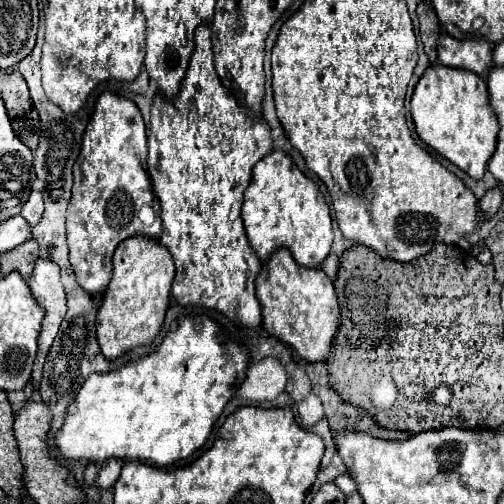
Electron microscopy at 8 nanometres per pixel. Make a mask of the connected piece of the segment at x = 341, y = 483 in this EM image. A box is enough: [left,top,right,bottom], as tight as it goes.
[334,474,356,496]

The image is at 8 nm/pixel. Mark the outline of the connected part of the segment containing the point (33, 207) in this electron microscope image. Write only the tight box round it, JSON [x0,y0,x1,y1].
[20,192,44,226]

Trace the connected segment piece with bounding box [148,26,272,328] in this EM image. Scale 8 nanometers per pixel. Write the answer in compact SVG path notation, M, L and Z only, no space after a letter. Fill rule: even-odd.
M210 26L208 28L198 28L196 30L196 46L190 58L190 66L188 72L180 84L180 92L174 96L174 100L170 104L164 104L164 100L160 96L154 98L152 104L152 118L150 118L150 130L148 130L148 172L150 172L150 180L152 180L152 188L154 194L158 196L160 202L160 210L162 210L162 234L158 238L158 242L170 250L170 256L176 264L176 276L174 276L174 284L172 284L172 296L180 306L202 306L202 308L210 308L216 310L220 314L224 314L234 326L240 328L258 328L262 326L262 306L260 300L256 298L256 286L254 280L258 276L258 272L262 270L260 262L256 260L248 240L246 240L246 232L242 226L242 200L244 200L244 192L252 180L252 168L256 162L260 162L264 156L268 156L272 152L272 140L270 140L270 128L266 124L264 118L260 120L252 120L252 116L248 116L248 112L244 112L244 106L240 106L240 102L220 84L216 70L214 70L214 56L212 56L212 42L210 42Z

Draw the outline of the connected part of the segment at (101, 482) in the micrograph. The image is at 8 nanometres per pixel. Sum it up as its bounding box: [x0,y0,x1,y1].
[94,460,122,490]

